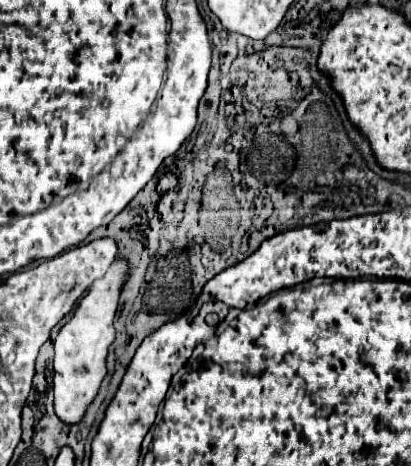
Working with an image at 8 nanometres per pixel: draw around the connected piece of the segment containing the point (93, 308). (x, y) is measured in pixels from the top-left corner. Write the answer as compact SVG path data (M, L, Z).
M115 260L101 280L95 280L89 294L77 304L71 320L59 330L55 340L55 378L53 378L53 408L57 418L67 424L79 424L87 406L99 392L99 384L105 378L105 358L111 342L115 340L113 318L117 310L117 300L121 286L127 280L129 266L125 260Z

